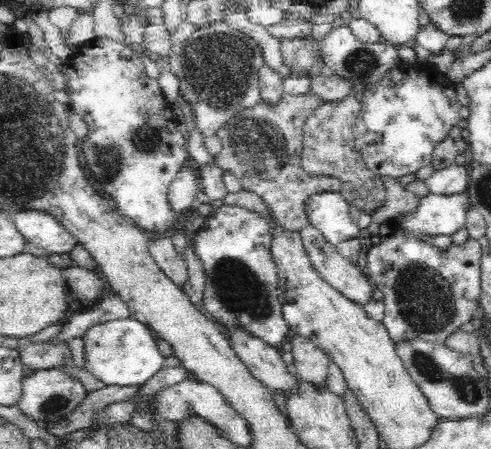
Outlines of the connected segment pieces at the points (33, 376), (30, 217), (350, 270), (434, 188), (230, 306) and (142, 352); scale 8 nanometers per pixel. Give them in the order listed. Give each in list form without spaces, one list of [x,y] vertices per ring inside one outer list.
[[[42,369],[27,373],[21,382],[21,397],[18,408],[38,423],[60,424],[79,407],[86,394],[78,379],[70,377],[60,369]]]
[[[25,211],[13,215],[17,230],[26,243],[52,254],[69,254],[79,241],[50,214]]]
[[[310,224],[302,228],[298,234],[301,236],[301,240],[303,241],[304,248],[307,250],[312,266],[314,266],[314,269],[325,282],[328,282],[330,286],[336,288],[336,290],[350,298],[350,300],[362,304],[373,300],[374,286],[372,286],[365,276],[361,265],[353,264],[348,258],[340,254],[337,246],[327,242],[322,232],[318,230],[318,228],[312,227]]]
[[[456,164],[437,168],[431,176],[426,178],[425,184],[430,193],[453,196],[453,194],[467,193],[469,179],[469,164]]]
[[[217,205],[215,214],[208,219],[208,226],[201,228],[194,241],[196,251],[204,264],[206,281],[201,306],[210,312],[226,328],[232,325],[244,326],[253,336],[264,340],[272,347],[281,345],[288,335],[289,325],[282,312],[283,289],[272,263],[272,253],[269,252],[271,237],[268,222],[256,213],[248,213],[239,207]]]
[[[132,316],[94,325],[81,338],[84,340],[84,368],[105,385],[144,385],[163,367],[165,358],[156,347],[155,334]]]

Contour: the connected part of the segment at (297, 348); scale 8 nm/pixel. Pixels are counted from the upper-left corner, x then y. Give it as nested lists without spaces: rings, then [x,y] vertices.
[[[296,335],[292,340],[293,366],[296,366],[298,381],[304,381],[315,385],[326,384],[328,376],[328,364],[330,359],[324,352],[316,347],[309,339]]]

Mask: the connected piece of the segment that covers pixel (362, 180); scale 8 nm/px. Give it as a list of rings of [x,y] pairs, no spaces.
[[[354,94],[342,100],[322,103],[305,120],[301,167],[312,176],[333,176],[341,182],[340,193],[360,212],[372,217],[386,203],[386,193],[381,181],[365,166],[365,160],[355,145],[355,126],[362,110]]]

